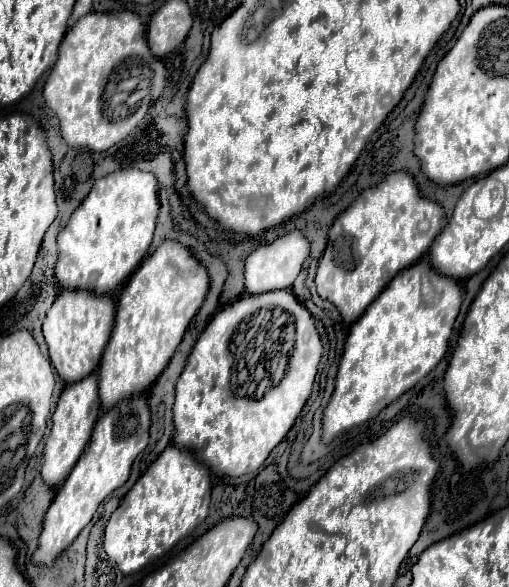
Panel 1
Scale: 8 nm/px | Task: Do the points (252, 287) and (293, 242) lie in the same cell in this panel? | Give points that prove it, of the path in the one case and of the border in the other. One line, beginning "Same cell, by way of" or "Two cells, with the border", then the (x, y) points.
Same cell, by way of (273, 268)

